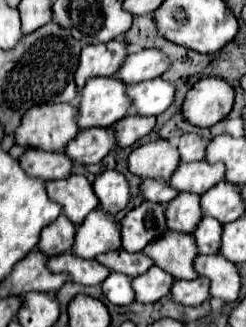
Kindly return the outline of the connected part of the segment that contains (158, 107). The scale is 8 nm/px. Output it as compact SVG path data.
M154 78L128 86L126 96L132 102L132 112L140 116L158 116L172 104L174 86L162 78Z

